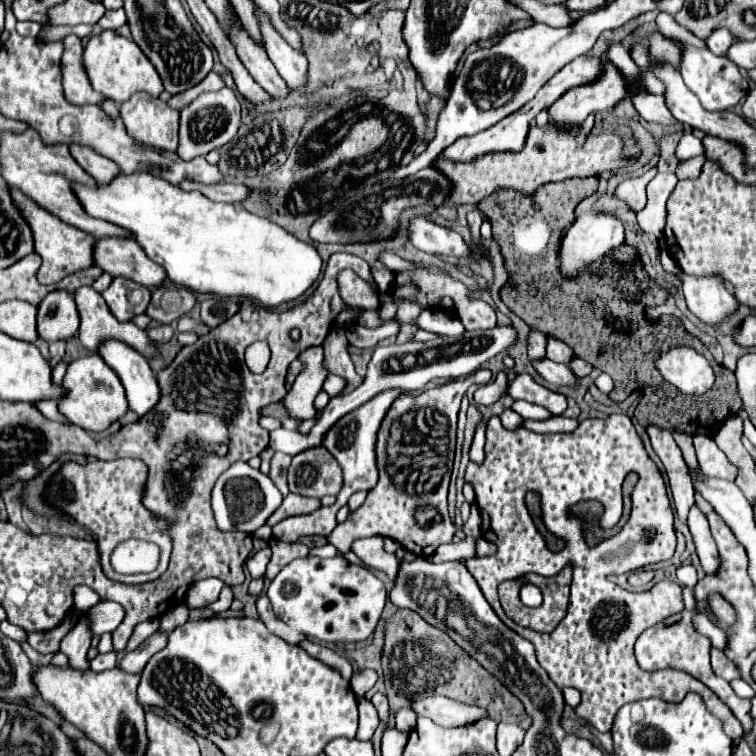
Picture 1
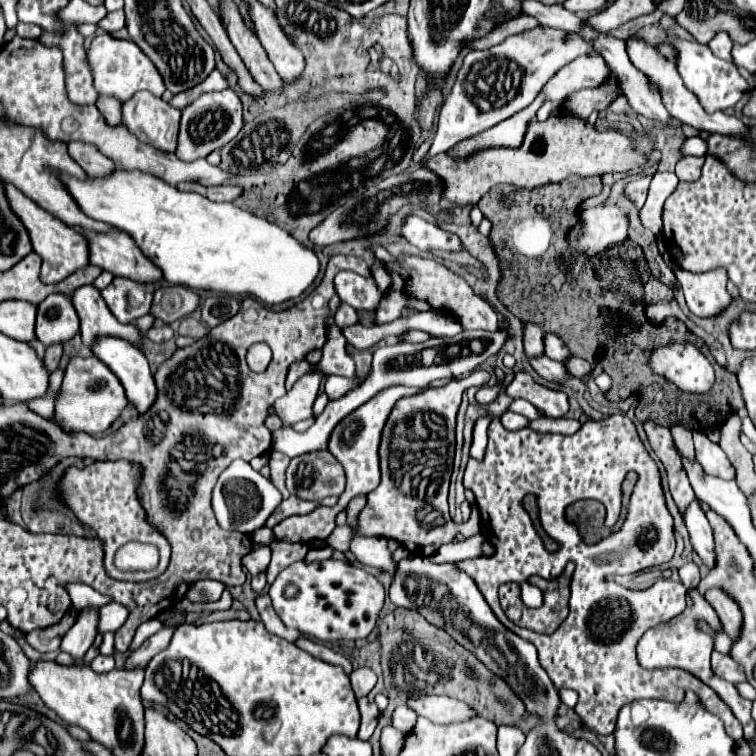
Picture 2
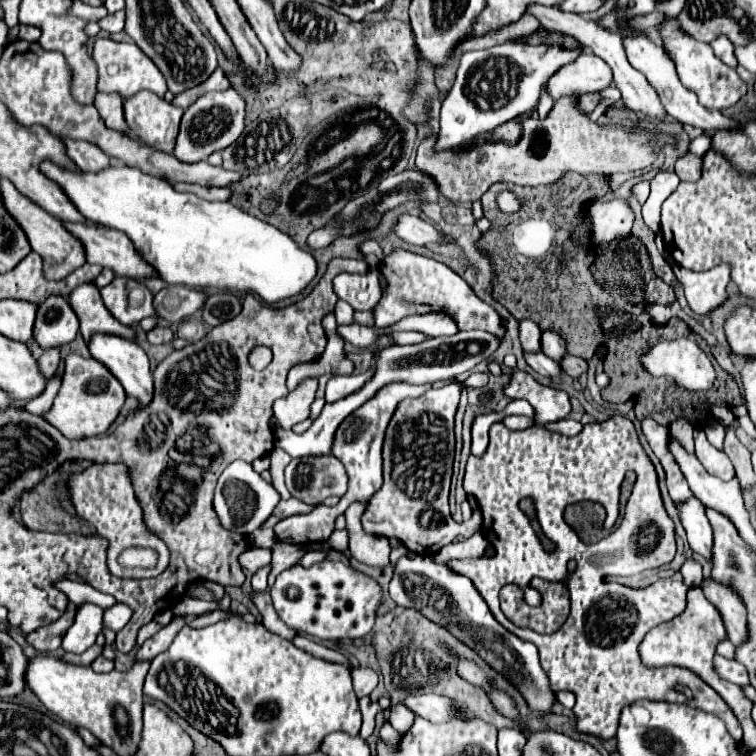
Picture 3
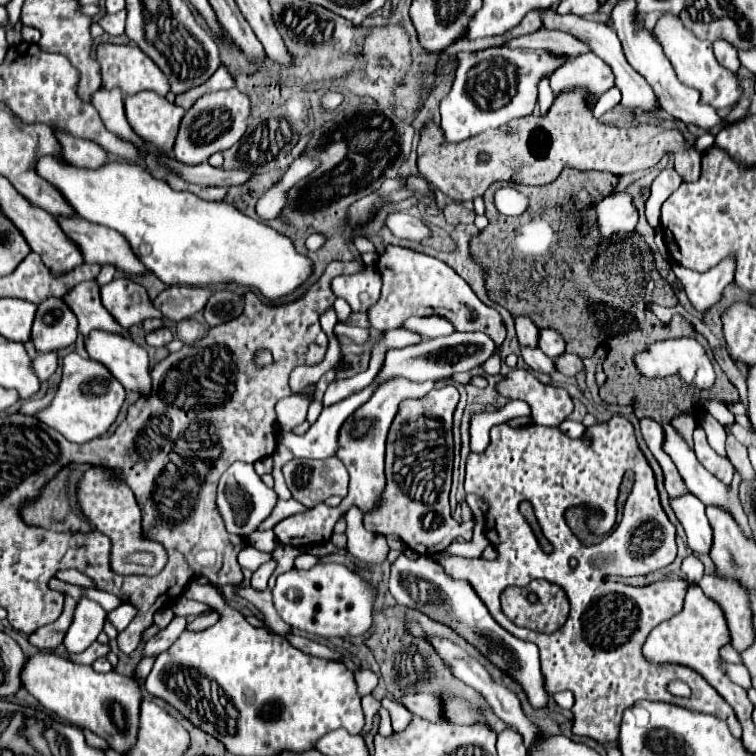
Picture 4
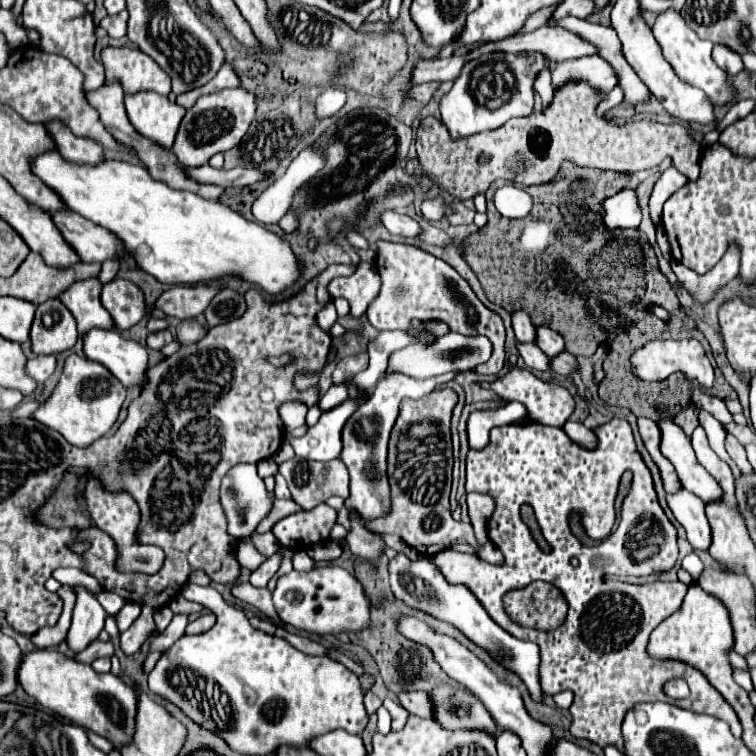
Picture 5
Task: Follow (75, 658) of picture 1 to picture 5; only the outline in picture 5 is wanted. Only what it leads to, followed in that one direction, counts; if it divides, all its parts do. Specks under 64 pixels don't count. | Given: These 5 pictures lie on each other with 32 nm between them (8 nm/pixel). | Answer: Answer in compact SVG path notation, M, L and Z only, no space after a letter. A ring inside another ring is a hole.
M74 586L74 590L76 590L76 606L72 614L72 626L68 632L68 646L74 652L82 652L92 640L98 638L100 630L104 628L106 612L88 588Z

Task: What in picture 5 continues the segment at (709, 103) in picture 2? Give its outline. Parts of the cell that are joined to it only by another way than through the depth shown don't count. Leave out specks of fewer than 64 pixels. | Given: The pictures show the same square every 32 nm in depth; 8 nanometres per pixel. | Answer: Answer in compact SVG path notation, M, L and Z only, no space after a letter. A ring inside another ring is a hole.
M666 10L662 14L658 14L654 26L652 26L654 38L662 48L664 58L670 62L670 66L674 68L674 72L688 84L700 88L706 92L706 96L710 98L712 104L724 106L730 98L732 98L732 86L728 82L728 74L724 70L720 70L714 60L712 60L712 48L714 44L708 40L702 40L696 36L696 32L684 22L684 18L680 16L680 12L676 10Z

